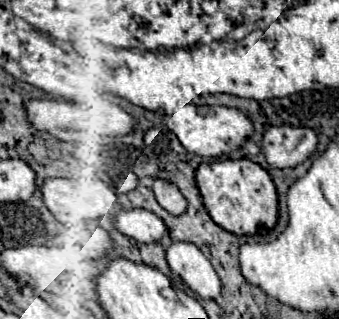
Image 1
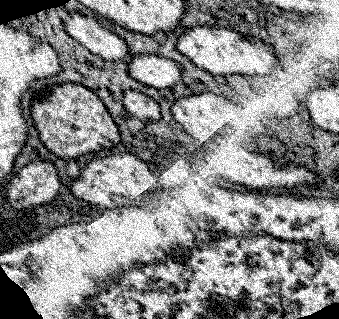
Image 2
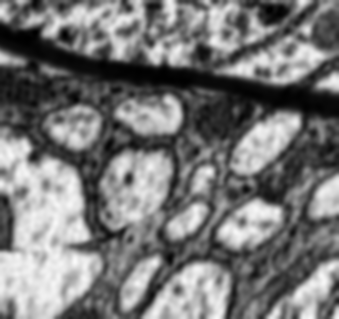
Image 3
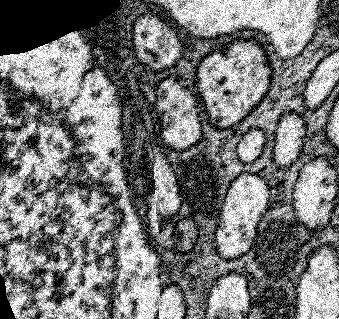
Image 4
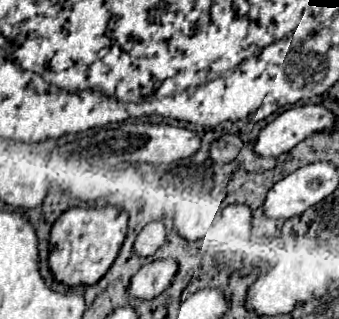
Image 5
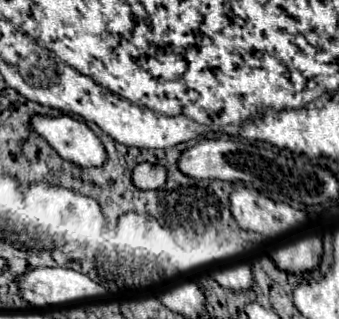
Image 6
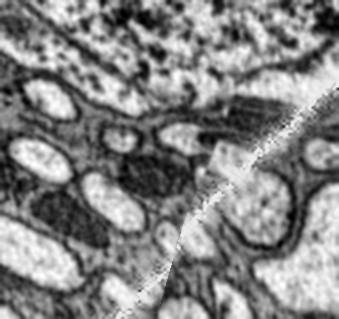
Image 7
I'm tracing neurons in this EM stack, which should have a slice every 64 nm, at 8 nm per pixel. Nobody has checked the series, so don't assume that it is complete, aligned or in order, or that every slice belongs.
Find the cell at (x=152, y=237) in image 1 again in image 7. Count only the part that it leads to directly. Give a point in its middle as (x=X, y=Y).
(x=200, y=246)

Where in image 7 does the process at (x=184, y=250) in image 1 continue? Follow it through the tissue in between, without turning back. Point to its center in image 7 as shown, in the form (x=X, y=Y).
(x=231, y=304)

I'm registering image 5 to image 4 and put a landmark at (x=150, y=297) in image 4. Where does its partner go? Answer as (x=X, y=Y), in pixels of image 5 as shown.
(x=246, y=103)

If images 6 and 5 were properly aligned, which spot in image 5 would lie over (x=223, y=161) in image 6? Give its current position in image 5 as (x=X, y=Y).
(x=142, y=143)

